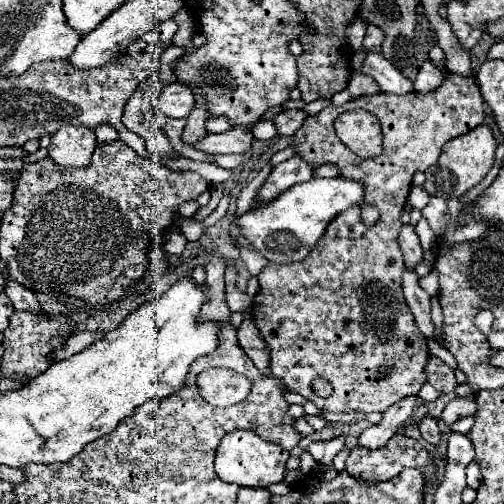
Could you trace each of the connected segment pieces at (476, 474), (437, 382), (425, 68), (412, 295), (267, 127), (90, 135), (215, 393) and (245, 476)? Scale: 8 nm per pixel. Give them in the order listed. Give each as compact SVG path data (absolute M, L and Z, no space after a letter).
M472 460L470 464L468 464L468 468L466 468L466 476L468 476L468 486L470 488L478 488L480 486L480 468L478 468L480 464L476 462L476 460Z
M430 356L428 358L428 364L426 364L426 368L424 368L424 372L426 372L426 380L438 390L438 392L454 392L456 390L456 386L458 386L458 382L456 382L456 378L454 378L454 370L452 368L448 368L440 358L436 358L436 356Z
M426 60L418 70L418 76L414 82L414 91L427 94L436 90L444 82L444 74L446 74L444 66L440 68L432 60Z
M406 270L402 276L402 284L404 284L404 296L406 302L416 318L416 324L420 328L420 332L430 338L434 336L434 324L430 320L430 296L420 288L418 284L418 276L414 270Z
M268 120L268 122L258 122L258 124L254 124L252 134L256 136L256 140L266 142L266 140L272 140L272 138L276 136L276 128L274 128L272 120Z
M70 124L62 126L52 136L52 142L48 146L48 158L62 166L86 166L94 148L94 130L84 128L84 124Z
M224 368L204 370L202 374L198 374L196 382L202 398L212 406L220 406L220 408L228 408L236 402L242 402L250 392L248 378L238 376L236 372Z
M234 430L226 434L216 450L216 474L224 482L232 482L238 486L254 486L254 488L266 488L270 484L282 482L284 468L288 460L288 450L264 442L256 432L252 430Z

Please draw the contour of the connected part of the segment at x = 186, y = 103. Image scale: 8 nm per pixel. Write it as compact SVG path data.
M174 82L162 90L156 102L156 108L164 112L168 118L184 118L190 114L194 104L196 102L194 102L194 94L190 92L190 88L182 86L182 82Z

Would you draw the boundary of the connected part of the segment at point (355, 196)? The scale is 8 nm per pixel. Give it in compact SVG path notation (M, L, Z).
M344 176L312 178L286 190L284 194L280 194L278 200L270 202L266 208L264 206L252 208L238 220L238 226L242 230L242 236L246 236L250 244L264 258L276 264L288 264L304 260L324 234L326 226L340 212L358 206L362 202L364 202L364 184L358 180L348 180Z

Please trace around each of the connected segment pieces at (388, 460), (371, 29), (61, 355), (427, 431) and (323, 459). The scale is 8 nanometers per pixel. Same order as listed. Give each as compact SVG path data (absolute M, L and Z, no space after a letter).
M394 434L392 440L388 440L388 444L384 448L376 448L376 450L370 450L370 448L364 448L364 446L358 446L350 452L348 460L346 460L346 472L356 476L356 478L362 478L362 480L370 480L370 482L382 482L382 480L390 480L392 476L398 476L400 470L404 470L404 466L412 466L412 468L418 468L424 478L428 480L430 476L438 476L436 468L434 468L434 462L430 458L430 454L418 444L418 440L414 438L408 438L404 434Z
M368 24L366 26L366 36L364 36L364 48L374 48L374 46L380 46L384 42L384 32L380 32L380 28Z
M100 330L76 332L74 336L70 336L70 340L64 344L64 348L60 348L58 352L52 354L52 358L54 360L64 360L64 358L68 358L68 356L72 356L76 352L82 352L84 348L88 348L88 344L92 344L92 342L104 338L104 336L106 336L106 332L100 332Z
M424 416L424 418L420 420L418 428L420 428L420 434L422 434L422 438L424 438L426 442L430 442L430 444L434 444L434 446L440 442L440 430L438 430L438 420L436 420L436 418Z
M344 436L332 438L332 440L322 440L322 442L312 442L308 446L308 452L314 456L316 462L320 464L332 464L332 458L344 448Z

